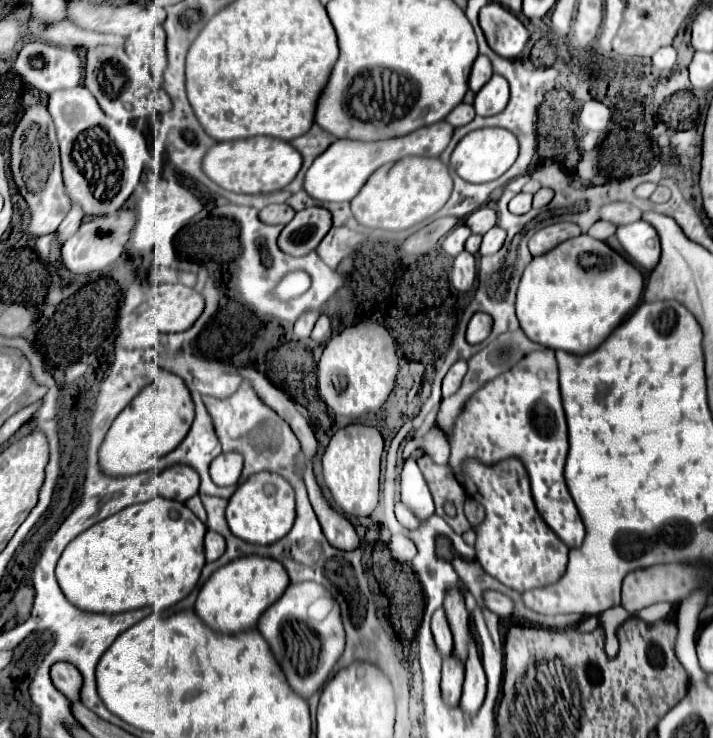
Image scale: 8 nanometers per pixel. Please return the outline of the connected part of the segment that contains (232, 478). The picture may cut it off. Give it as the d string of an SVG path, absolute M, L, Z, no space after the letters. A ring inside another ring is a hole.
M222 453L210 465L210 477L216 485L236 485L242 473L242 459L236 453Z

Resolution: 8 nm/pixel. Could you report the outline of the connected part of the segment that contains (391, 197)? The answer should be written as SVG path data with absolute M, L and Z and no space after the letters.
M404 157L378 167L352 199L352 213L364 227L404 231L438 213L452 193L452 177L438 157Z

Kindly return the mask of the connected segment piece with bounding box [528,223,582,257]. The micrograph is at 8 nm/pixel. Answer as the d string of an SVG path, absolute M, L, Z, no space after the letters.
M554 223L554 225L548 225L548 227L540 229L530 239L528 247L530 247L530 253L536 257L536 255L542 255L542 253L548 253L550 249L554 249L556 245L560 245L566 239L578 237L580 233L582 231L576 223Z

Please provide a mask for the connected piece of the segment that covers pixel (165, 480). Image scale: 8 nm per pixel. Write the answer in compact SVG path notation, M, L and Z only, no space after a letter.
M170 465L162 473L158 473L158 495L174 501L186 501L198 493L200 477L190 465Z

